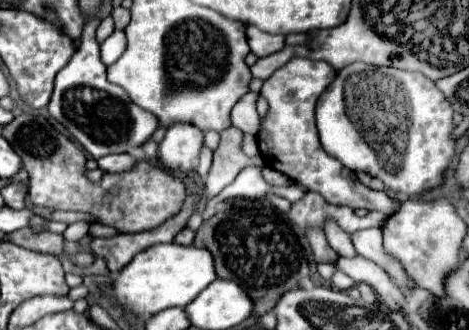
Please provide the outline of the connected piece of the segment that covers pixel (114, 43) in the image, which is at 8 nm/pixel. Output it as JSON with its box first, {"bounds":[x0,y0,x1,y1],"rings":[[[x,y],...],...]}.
{"bounds":[101,31,127,65],"rings":[[[113,31],[111,37],[107,37],[101,43],[101,63],[103,65],[111,65],[119,59],[119,55],[123,55],[123,47],[125,47],[127,39],[123,35],[123,31]]]}

